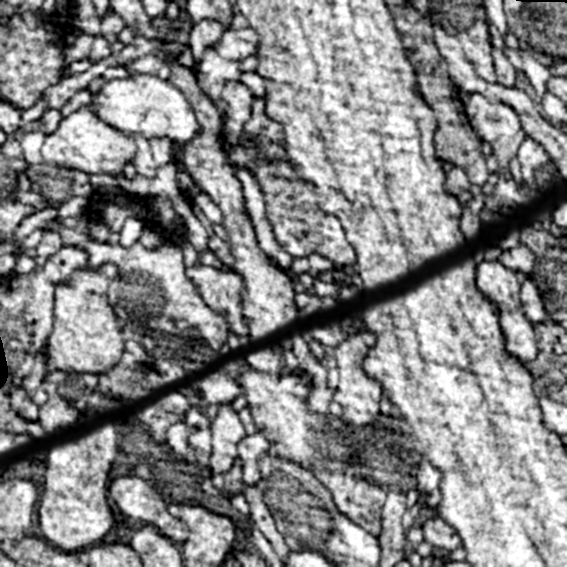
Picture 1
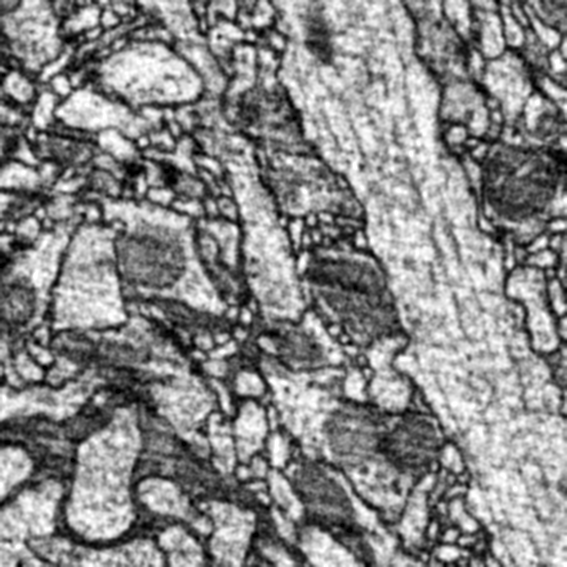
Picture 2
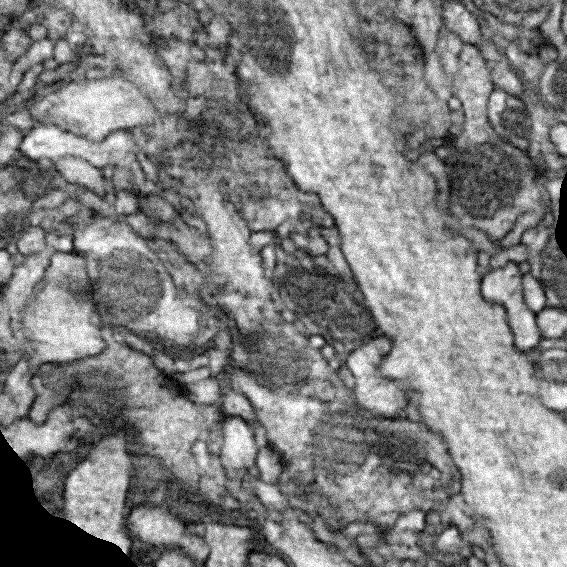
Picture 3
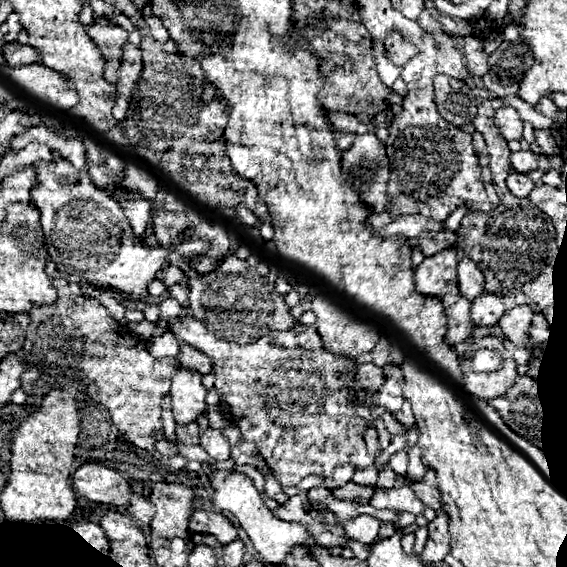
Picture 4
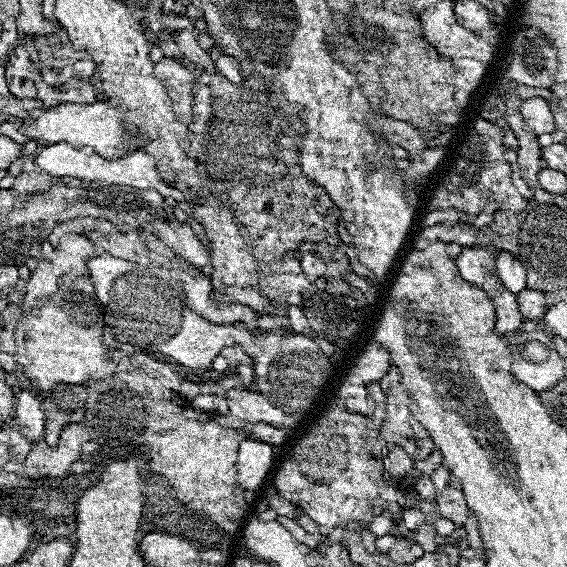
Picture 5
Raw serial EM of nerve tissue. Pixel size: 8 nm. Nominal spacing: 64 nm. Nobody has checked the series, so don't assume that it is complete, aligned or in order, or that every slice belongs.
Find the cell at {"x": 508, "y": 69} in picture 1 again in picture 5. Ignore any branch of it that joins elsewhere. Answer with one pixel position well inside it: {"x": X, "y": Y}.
{"x": 469, "y": 15}

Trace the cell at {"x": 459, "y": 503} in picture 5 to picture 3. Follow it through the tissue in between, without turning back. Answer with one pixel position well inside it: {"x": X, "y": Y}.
{"x": 475, "y": 537}

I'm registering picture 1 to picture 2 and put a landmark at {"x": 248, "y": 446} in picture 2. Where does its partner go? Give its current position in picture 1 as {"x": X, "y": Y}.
{"x": 222, "y": 454}

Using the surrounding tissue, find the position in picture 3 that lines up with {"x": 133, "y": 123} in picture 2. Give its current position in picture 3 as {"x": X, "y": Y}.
{"x": 98, "y": 151}

